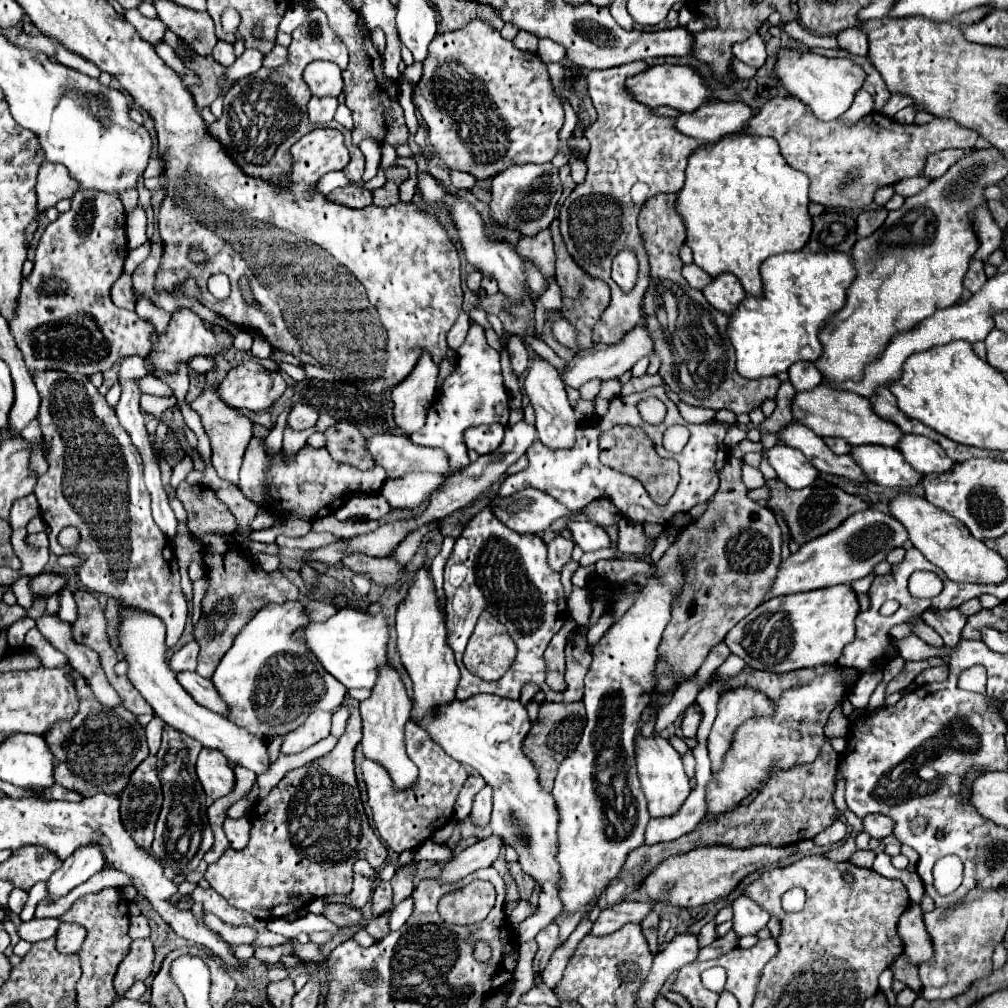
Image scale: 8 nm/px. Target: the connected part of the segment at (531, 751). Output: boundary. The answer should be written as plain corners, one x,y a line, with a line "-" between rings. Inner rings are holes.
542,702
540,712
538,712
538,722
532,726
524,740
524,752
534,760
538,772
540,772
540,784
550,792
554,778
556,778
556,768
560,760
564,760
570,752
574,752
582,728
586,724
586,712
582,702
570,702
570,704
556,704
556,702

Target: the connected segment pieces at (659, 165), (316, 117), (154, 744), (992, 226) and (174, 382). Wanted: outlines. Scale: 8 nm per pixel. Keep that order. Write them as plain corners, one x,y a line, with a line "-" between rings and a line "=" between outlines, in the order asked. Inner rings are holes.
632,62
618,68
588,72
588,92
598,112
598,120
584,132
592,144
586,158
588,174
586,182
572,190
560,210
560,230
570,256
580,268
604,280
612,290
610,306
592,330
594,344
616,344
642,318
642,298
650,284
650,264
642,232
638,230
638,214
650,196
678,192
682,188
686,160
698,148
698,140
674,132
674,118
654,116
650,106
634,102
630,92
626,92
624,80
646,70
646,66
644,62
-
622,248
636,250
640,260
638,282
632,292
622,292
610,278
610,264
=
312,96
308,102
308,114
314,122
330,122
338,108
336,98
316,98
=
152,718
152,722
146,726
146,738
148,738
148,746
150,746
150,754
156,754
160,748
160,740
162,740
162,730
164,730
164,720
162,718
=
974,210
974,228
976,228
978,238
980,238
980,248
978,248
974,258
980,262
986,262
988,256
1002,246
1004,234
986,210
=
182,364
182,368
178,370
178,374
174,376
164,376
164,382
174,390
174,396
180,400
184,400
186,392
188,392
188,366

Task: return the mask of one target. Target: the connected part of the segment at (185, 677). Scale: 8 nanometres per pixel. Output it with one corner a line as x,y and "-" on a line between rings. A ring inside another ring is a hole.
182,672
178,674
178,682
186,688
186,692
190,692
190,696
194,696
194,700
198,704
202,704
204,708
228,716
228,704
220,698
218,690
214,688
214,684
202,676
198,676
196,672

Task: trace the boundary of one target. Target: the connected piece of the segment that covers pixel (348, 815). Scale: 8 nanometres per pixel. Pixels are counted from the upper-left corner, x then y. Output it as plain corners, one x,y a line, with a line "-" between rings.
352,710
346,732
340,736
334,750
302,768
290,770
272,792
258,802
252,812
252,836
244,850
226,850
216,864
210,864
204,878
232,906
250,912
258,920
272,920
294,914
316,898
332,894
350,894
352,866
356,860
366,860
374,870
386,862
386,848
368,824
360,802
360,790
354,776
354,750
362,738
360,712

